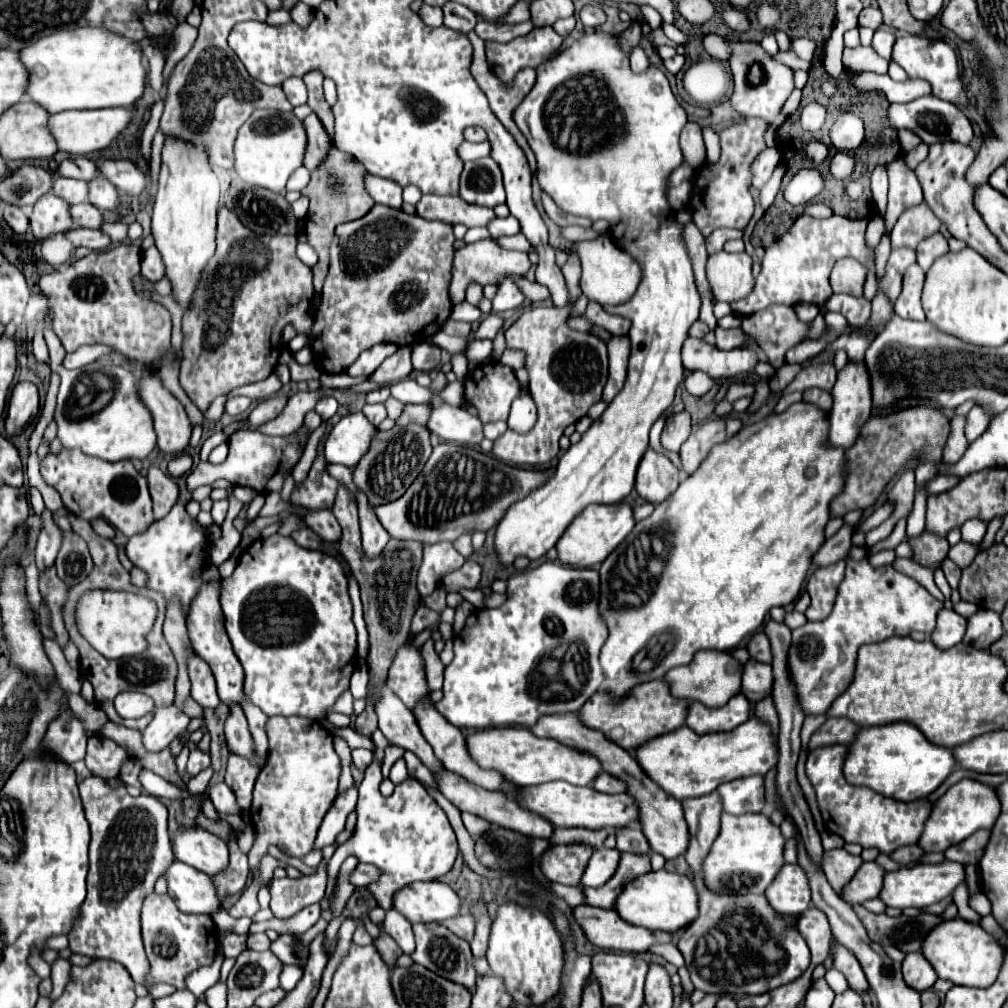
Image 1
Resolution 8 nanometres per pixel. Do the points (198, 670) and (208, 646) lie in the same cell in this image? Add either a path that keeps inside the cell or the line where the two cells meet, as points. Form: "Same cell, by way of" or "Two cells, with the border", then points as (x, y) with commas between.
Two cells, with the border (194, 651), (209, 664), (209, 668), (216, 680), (217, 694), (222, 703)

